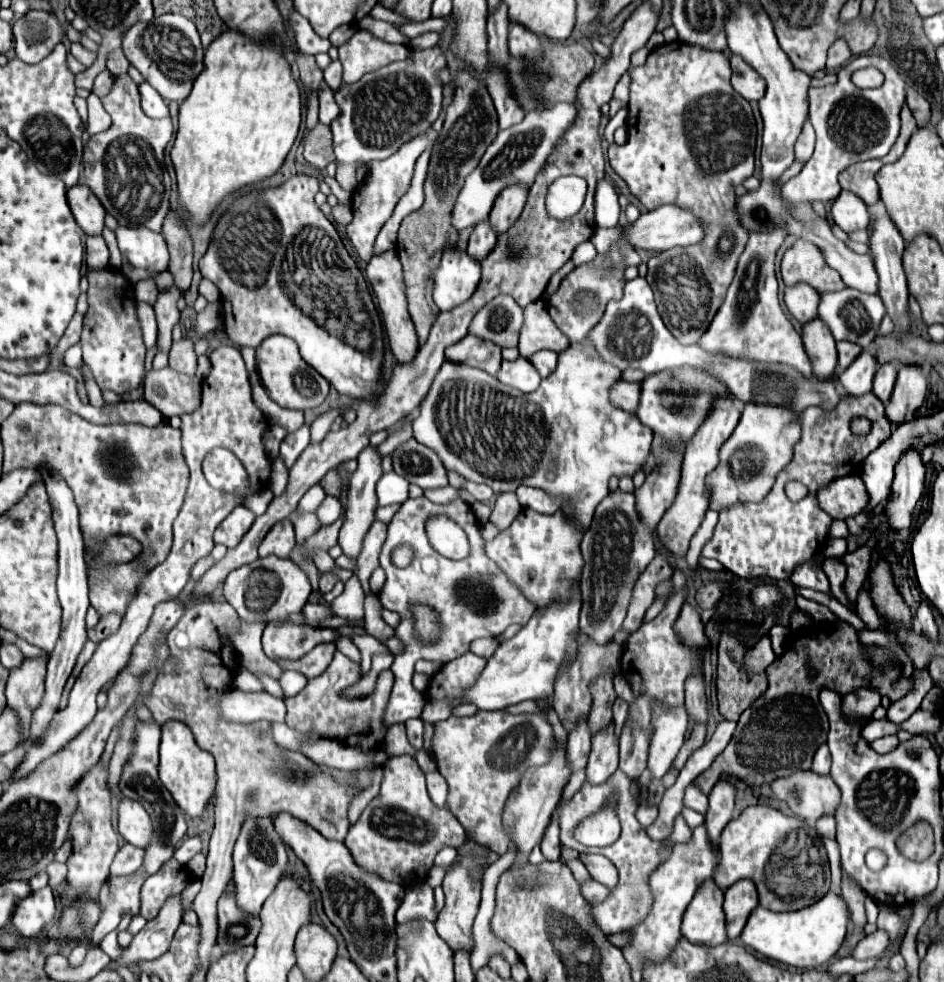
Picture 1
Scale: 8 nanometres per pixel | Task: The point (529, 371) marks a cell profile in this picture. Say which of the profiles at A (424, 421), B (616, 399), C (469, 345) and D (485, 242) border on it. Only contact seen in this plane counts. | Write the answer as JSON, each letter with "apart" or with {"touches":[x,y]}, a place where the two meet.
{"A":{"touches":[517,388]},"B":"apart","C":{"touches":[499,368]},"D":"apart"}

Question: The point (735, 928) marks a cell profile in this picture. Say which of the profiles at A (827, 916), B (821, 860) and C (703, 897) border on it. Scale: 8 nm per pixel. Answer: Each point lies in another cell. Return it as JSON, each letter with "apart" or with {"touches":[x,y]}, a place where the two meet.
{"A":{"touches":[746,922]},"B":{"touches":[750,880]},"C":{"touches":[725,916]}}

